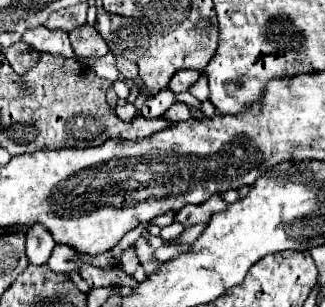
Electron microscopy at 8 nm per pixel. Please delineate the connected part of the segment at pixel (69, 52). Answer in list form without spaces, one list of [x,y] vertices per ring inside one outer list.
[[[37,26],[33,30],[27,30],[23,34],[23,42],[31,44],[31,48],[39,50],[39,52],[51,52],[51,54],[61,54],[65,58],[75,58],[75,60],[83,60],[81,56],[77,56],[71,48],[69,42],[69,34],[61,32],[61,30],[49,30],[47,26]]]

